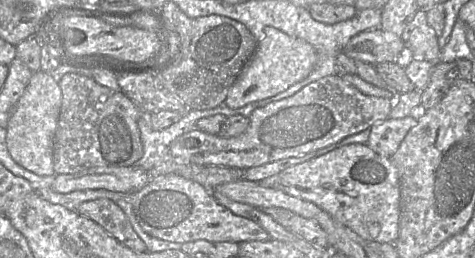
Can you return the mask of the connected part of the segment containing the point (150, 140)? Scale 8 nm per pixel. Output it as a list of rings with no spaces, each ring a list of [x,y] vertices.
[[[223,102],[211,109],[189,110],[178,122],[163,130],[154,130],[150,123],[151,113],[141,112],[138,119],[138,128],[144,153],[142,158],[137,162],[137,165],[150,170],[167,161],[171,157],[171,144],[181,135],[196,129],[196,124],[201,118],[217,114],[223,114],[226,117],[237,114],[249,117],[257,107],[259,106],[255,102],[252,102],[243,107],[233,109]]]

